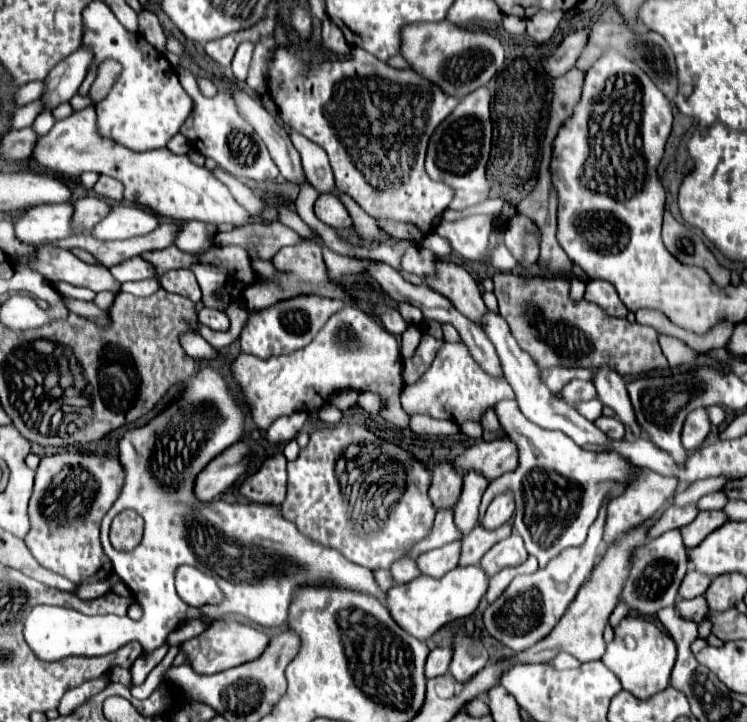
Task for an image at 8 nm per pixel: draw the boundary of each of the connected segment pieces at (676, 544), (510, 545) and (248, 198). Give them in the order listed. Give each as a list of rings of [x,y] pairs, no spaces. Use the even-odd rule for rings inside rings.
[[[673,529],[669,533],[663,533],[661,537],[647,541],[645,545],[641,545],[641,549],[637,549],[637,553],[633,553],[633,569],[629,569],[629,577],[619,601],[641,615],[655,615],[659,609],[665,609],[665,605],[675,605],[677,589],[687,569],[689,559],[679,531]]]
[[[513,533],[511,537],[499,541],[485,553],[485,557],[481,559],[481,569],[485,569],[487,577],[493,577],[505,567],[521,565],[525,559],[527,559],[527,551],[523,547],[523,541],[517,533]]]
[[[218,169],[213,171],[212,174],[225,183],[239,204],[243,205],[255,219],[259,219],[259,213],[265,208],[265,205],[252,195],[251,189],[239,182],[239,180],[232,178],[231,175],[218,171]]]

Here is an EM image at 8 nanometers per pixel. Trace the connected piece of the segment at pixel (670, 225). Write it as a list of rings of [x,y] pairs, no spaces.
[[[665,211],[663,217],[663,243],[669,253],[673,253],[681,263],[685,265],[697,265],[709,271],[713,281],[717,285],[725,287],[731,281],[731,273],[727,267],[721,267],[715,259],[715,255],[707,249],[703,237],[695,233],[691,227],[681,225],[673,219],[669,211]]]

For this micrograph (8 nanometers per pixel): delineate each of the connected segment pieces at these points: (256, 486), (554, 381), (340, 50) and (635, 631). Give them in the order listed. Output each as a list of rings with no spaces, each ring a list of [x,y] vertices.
[[[275,453],[269,457],[261,469],[245,479],[241,485],[241,495],[267,505],[281,505],[285,499],[285,483],[287,483],[287,459],[283,453]]]
[[[553,367],[553,369],[541,369],[541,377],[547,383],[547,387],[555,393],[559,393],[571,379],[583,379],[593,381],[591,369],[567,369],[567,367]]]
[[[329,18],[322,21],[320,46],[341,55],[348,55],[350,46],[347,44],[343,32]]]
[[[625,617],[615,627],[615,639],[613,643],[607,645],[607,651],[601,661],[617,675],[625,691],[635,695],[637,699],[649,699],[655,693],[667,689],[669,675],[675,665],[675,657],[677,657],[675,643],[665,631],[655,627],[651,621]]]

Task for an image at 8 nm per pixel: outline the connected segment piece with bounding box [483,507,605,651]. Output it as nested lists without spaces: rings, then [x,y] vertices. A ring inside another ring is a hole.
[[[605,507],[601,509],[595,523],[589,527],[589,535],[581,547],[577,547],[575,551],[563,551],[559,557],[549,561],[545,569],[539,569],[533,575],[515,577],[509,589],[505,589],[505,593],[501,593],[497,601],[485,607],[483,625],[487,633],[513,651],[525,651],[543,637],[547,637],[567,611],[569,603],[575,599],[579,587],[589,579],[589,573],[593,571],[603,541],[603,525],[605,525]]]

